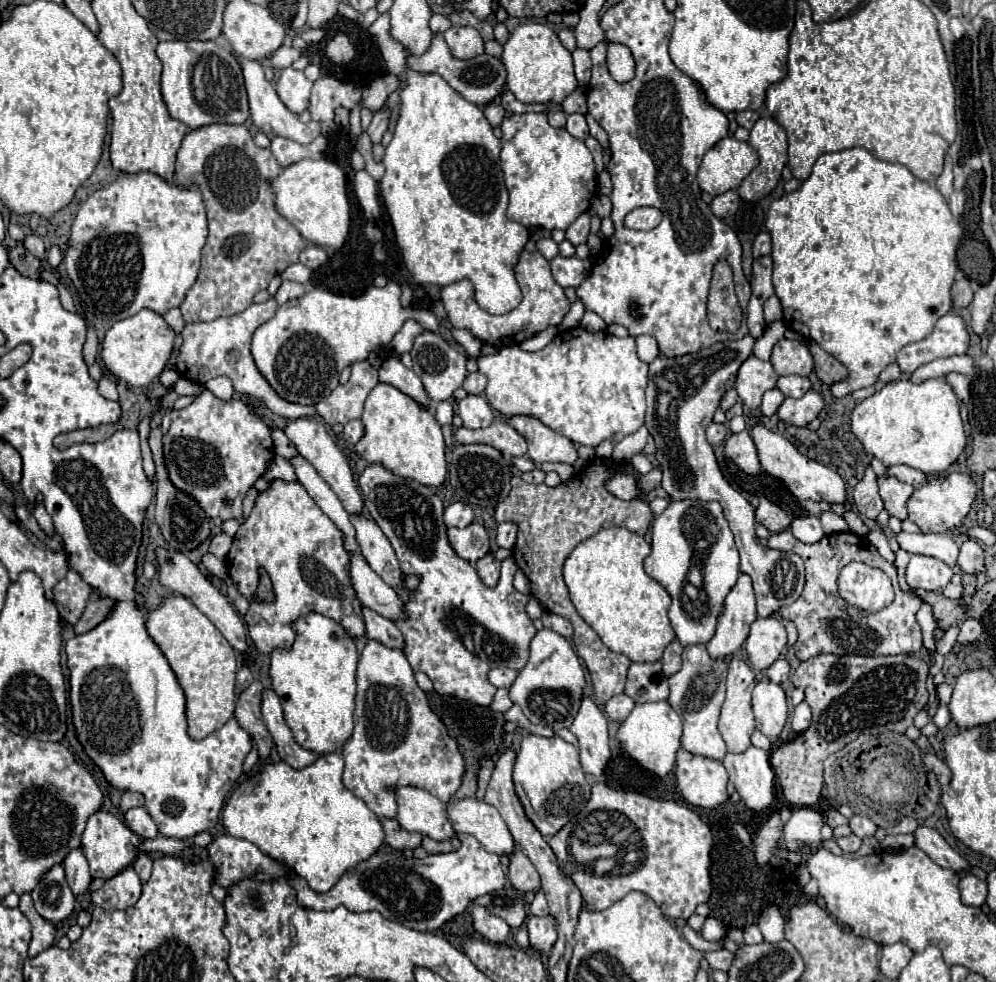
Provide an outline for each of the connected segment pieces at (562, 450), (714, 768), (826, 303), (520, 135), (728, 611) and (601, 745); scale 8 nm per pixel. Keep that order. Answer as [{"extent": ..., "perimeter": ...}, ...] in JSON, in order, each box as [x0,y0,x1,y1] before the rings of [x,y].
[{"extent":[507,416,577,466],"perimeter":[[[511,416],[507,418],[507,424],[525,436],[529,444],[527,454],[535,464],[541,462],[565,462],[571,466],[575,464],[577,460],[575,444],[567,440],[563,434],[557,434],[555,430],[545,426],[541,420],[533,416]]]},{"extent":[675,748,729,808],"perimeter":[[[679,748],[675,778],[681,796],[693,806],[715,808],[729,798],[727,794],[729,776],[725,766],[717,760],[695,756]]]},{"extent":[765,148,961,396],"perimeter":[[[849,148],[849,150],[819,156],[815,166],[813,166],[811,176],[801,184],[801,188],[783,196],[783,198],[779,198],[779,200],[775,200],[771,204],[765,226],[767,226],[767,230],[773,238],[773,254],[771,254],[773,262],[775,262],[775,266],[773,266],[773,286],[775,286],[775,294],[781,300],[781,306],[783,306],[785,326],[795,330],[797,334],[801,334],[805,338],[811,338],[827,354],[831,354],[833,358],[837,358],[841,364],[845,364],[849,368],[849,378],[831,386],[831,392],[835,396],[845,396],[845,394],[851,394],[853,390],[873,386],[879,378],[879,372],[885,366],[889,366],[891,362],[895,362],[895,356],[903,346],[929,336],[935,322],[953,308],[949,292],[951,292],[951,284],[953,284],[955,272],[957,272],[955,254],[957,254],[957,246],[959,246],[959,240],[961,240],[959,222],[953,218],[945,198],[941,196],[941,192],[935,186],[915,178],[901,164],[891,164],[891,162],[883,162],[883,160],[875,158],[865,148]]]},{"extent":[501,112,597,230],"perimeter":[[[525,112],[505,116],[501,122],[501,168],[505,176],[505,186],[509,190],[507,216],[527,228],[547,228],[547,230],[567,230],[569,224],[589,208],[591,198],[597,190],[593,156],[583,140],[573,138],[565,128],[553,128],[543,112]]]},{"extent":[705,576,757,660],"perimeter":[[[739,576],[733,590],[727,594],[723,612],[719,614],[715,636],[705,644],[713,660],[727,658],[739,652],[749,636],[749,624],[757,618],[755,594],[749,576]]]},{"extent":[569,696,611,774],"perimeter":[[[583,696],[579,712],[569,728],[579,740],[581,766],[589,774],[601,774],[611,758],[607,720],[589,696]]]}]

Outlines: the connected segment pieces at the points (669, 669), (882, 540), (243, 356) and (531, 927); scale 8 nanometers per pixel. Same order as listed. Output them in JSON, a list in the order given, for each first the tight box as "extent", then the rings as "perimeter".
[{"extent":[663,640,683,676],"perimeter":[[[673,640],[665,652],[663,652],[663,674],[665,676],[673,676],[675,672],[681,670],[681,654],[683,654],[683,646],[679,644],[679,640]]]},{"extent":[867,530,895,562],"perimeter":[[[871,530],[871,534],[867,536],[867,540],[871,542],[871,544],[875,544],[875,548],[879,550],[879,554],[887,560],[887,562],[895,562],[895,554],[893,554],[893,550],[889,548],[889,542],[887,542],[887,536],[883,534],[883,532],[879,532],[879,530]]]},{"extent":[175,298,317,420],"perimeter":[[[269,298],[267,302],[251,304],[245,312],[235,314],[235,316],[217,318],[213,322],[187,324],[185,330],[181,332],[183,344],[179,348],[179,358],[177,358],[177,364],[175,364],[179,376],[183,376],[187,380],[193,380],[193,382],[199,382],[199,384],[205,384],[211,378],[227,374],[231,378],[233,386],[235,386],[235,392],[263,400],[265,406],[271,412],[275,412],[283,418],[295,420],[295,418],[301,418],[301,416],[317,416],[315,406],[301,406],[301,404],[291,404],[291,402],[283,400],[269,386],[269,382],[261,376],[261,372],[257,370],[257,366],[253,362],[253,356],[251,356],[251,350],[249,350],[251,336],[261,324],[265,324],[269,318],[273,318],[275,312],[277,312],[277,302],[273,298]]]},{"extent":[527,916,555,952],"perimeter":[[[531,916],[527,920],[527,932],[529,932],[529,942],[531,948],[537,952],[549,952],[555,944],[555,920],[551,916]]]}]

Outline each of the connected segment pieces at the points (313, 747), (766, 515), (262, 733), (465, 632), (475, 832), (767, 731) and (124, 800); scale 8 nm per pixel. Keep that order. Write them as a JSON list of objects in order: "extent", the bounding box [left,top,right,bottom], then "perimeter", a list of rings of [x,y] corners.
[{"extent":[271,614,359,754],"perimeter":[[[323,614],[299,618],[293,628],[297,630],[293,648],[277,648],[271,654],[271,688],[281,698],[285,724],[301,748],[315,754],[339,752],[355,726],[355,670],[359,660],[355,640],[341,624]]]},{"extent":[755,496,791,532],"perimeter":[[[765,496],[759,498],[759,506],[755,510],[755,520],[763,524],[769,532],[781,532],[787,530],[791,524],[791,516],[783,512],[779,506],[769,502]]]},{"extent":[235,680,273,758],"perimeter":[[[255,680],[239,696],[239,702],[237,702],[237,708],[235,708],[235,720],[239,722],[239,726],[243,730],[247,730],[253,736],[253,740],[257,742],[261,758],[267,758],[271,748],[273,748],[273,740],[271,740],[271,734],[267,732],[267,728],[261,720],[261,712],[259,712],[261,692],[263,692],[263,684],[259,680]]]},{"extent":[359,464,535,706],"perimeter":[[[369,464],[361,476],[359,476],[359,488],[363,494],[365,508],[369,516],[377,522],[377,526],[383,530],[383,534],[389,538],[401,570],[405,576],[417,574],[421,578],[419,588],[413,592],[407,608],[407,620],[397,620],[397,628],[405,636],[405,656],[415,672],[425,672],[433,684],[435,692],[441,696],[453,696],[461,698],[479,706],[489,706],[493,702],[495,686],[489,684],[487,672],[491,668],[515,668],[521,670],[529,660],[529,642],[535,636],[533,620],[525,612],[525,604],[529,596],[517,592],[513,588],[513,576],[517,572],[517,564],[513,558],[507,558],[501,562],[501,578],[495,588],[487,588],[479,576],[477,570],[463,558],[459,558],[445,532],[443,522],[443,504],[441,498],[429,488],[415,480],[397,476],[389,470],[385,470],[381,464]]]},{"extent":[447,798,513,856],"perimeter":[[[477,798],[447,802],[447,814],[459,834],[475,836],[487,852],[493,852],[497,856],[513,854],[513,836],[499,812],[487,802],[481,802]]]},{"extent":[753,678,788,738],"perimeter":[[[761,678],[753,688],[753,712],[757,730],[769,738],[777,738],[788,716],[783,688],[769,678]]]},{"extent":[121,792,145,810],"perimeter":[[[123,792],[123,796],[121,796],[121,810],[129,810],[129,808],[135,808],[135,806],[143,806],[145,804],[145,800],[143,800],[143,796],[141,794],[137,794],[137,792]]]}]

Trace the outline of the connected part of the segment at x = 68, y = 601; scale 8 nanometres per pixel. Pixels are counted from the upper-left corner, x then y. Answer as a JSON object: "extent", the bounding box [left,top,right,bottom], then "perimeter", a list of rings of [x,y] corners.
{"extent":[53,570,91,626],"perimeter":[[[69,570],[67,576],[55,586],[53,592],[55,592],[55,606],[59,614],[71,626],[75,626],[91,596],[91,586],[75,570]]]}

